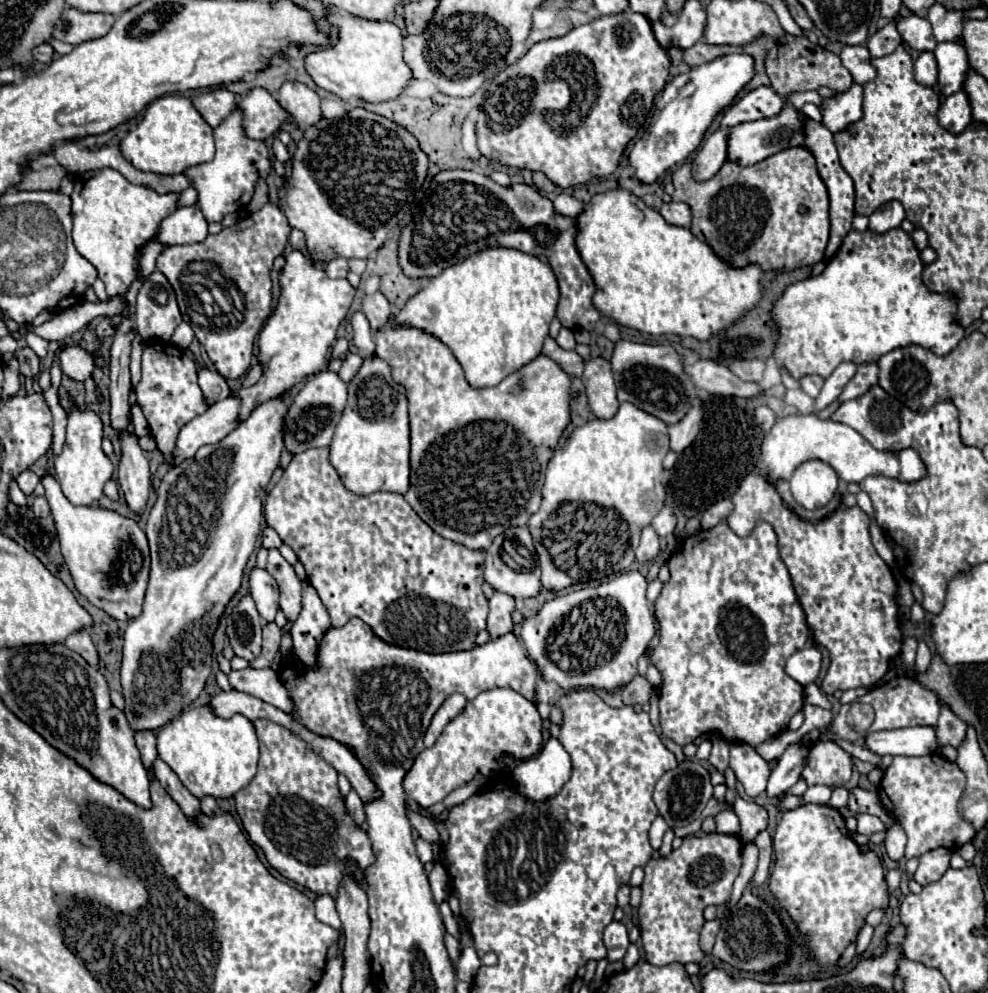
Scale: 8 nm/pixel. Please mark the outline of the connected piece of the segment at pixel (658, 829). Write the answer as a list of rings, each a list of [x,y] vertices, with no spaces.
[[[658,816],[658,818],[652,822],[652,828],[650,828],[650,844],[652,844],[656,850],[658,850],[660,844],[662,844],[664,832],[666,832],[666,822],[664,822],[664,818]]]

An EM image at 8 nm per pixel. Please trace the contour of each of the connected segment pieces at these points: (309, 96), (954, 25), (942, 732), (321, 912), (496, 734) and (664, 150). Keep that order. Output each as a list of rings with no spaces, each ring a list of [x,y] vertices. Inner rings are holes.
[[[284,82],[278,90],[278,102],[300,128],[308,128],[322,118],[318,94],[302,82]]]
[[[934,4],[928,10],[928,20],[932,24],[932,32],[938,42],[952,42],[962,38],[962,28],[966,22],[964,12],[948,10],[942,4]]]
[[[940,702],[940,718],[936,724],[938,748],[944,746],[958,748],[960,742],[964,740],[964,734],[966,734],[966,722],[962,718],[956,718],[956,714],[952,714],[952,710],[948,710],[948,706]]]
[[[320,896],[316,900],[316,918],[332,928],[336,928],[338,932],[342,932],[342,924],[338,918],[338,912],[334,908],[334,900],[330,896]]]
[[[512,688],[486,690],[468,702],[468,706],[444,728],[432,748],[424,748],[416,756],[416,762],[404,776],[402,786],[404,792],[422,808],[430,808],[442,802],[456,788],[472,782],[476,774],[498,774],[500,758],[504,754],[528,760],[540,752],[542,744],[542,718],[536,704]]]
[[[730,54],[672,78],[656,102],[648,130],[628,154],[628,166],[634,170],[634,178],[642,184],[654,184],[668,168],[684,162],[698,148],[714,116],[736,98],[752,74],[754,68],[750,56]]]

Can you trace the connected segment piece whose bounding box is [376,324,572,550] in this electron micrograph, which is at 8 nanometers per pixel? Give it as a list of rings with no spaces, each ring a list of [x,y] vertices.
[[[388,324],[384,330],[376,332],[376,356],[380,356],[382,360],[386,360],[392,368],[392,376],[398,384],[406,386],[408,392],[408,410],[410,410],[410,440],[412,440],[412,454],[410,454],[410,464],[412,464],[412,472],[410,472],[410,490],[404,494],[404,498],[408,500],[408,504],[416,510],[416,514],[440,536],[454,540],[470,550],[486,550],[492,540],[502,534],[504,530],[508,530],[510,526],[526,526],[528,518],[540,508],[540,498],[542,498],[542,486],[544,486],[544,470],[548,460],[554,454],[554,448],[564,432],[564,428],[570,424],[570,402],[568,402],[568,386],[572,384],[572,378],[548,356],[540,354],[536,356],[532,362],[528,362],[526,366],[518,368],[516,372],[508,374],[500,384],[492,386],[492,388],[472,388],[466,378],[464,372],[458,364],[458,360],[454,358],[454,354],[448,350],[448,346],[444,346],[440,340],[436,340],[434,336],[416,330],[416,328],[394,328],[394,324]]]

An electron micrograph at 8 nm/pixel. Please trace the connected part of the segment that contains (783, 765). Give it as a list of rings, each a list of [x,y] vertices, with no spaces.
[[[792,744],[786,748],[778,766],[770,774],[768,788],[766,788],[768,798],[782,796],[790,786],[794,786],[800,780],[800,772],[802,772],[806,754],[808,754],[808,748],[800,746],[800,744]]]

